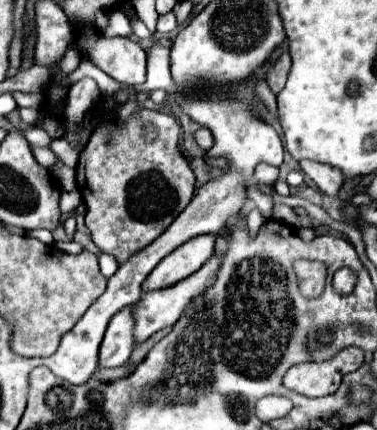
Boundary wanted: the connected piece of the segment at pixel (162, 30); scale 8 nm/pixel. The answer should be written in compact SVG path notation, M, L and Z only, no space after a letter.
M167 12L167 14L163 14L163 16L159 18L159 22L157 22L157 32L159 32L159 34L167 34L167 32L171 32L175 26L177 26L175 14L173 14L173 12Z

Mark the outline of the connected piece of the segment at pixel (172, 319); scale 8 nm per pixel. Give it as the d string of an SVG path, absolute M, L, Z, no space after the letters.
M213 254L197 272L193 272L189 278L183 278L181 282L169 286L169 288L161 288L161 290L153 290L153 292L143 292L141 300L137 302L137 342L147 340L151 334L159 332L161 328L173 326L179 316L185 312L185 308L199 296L205 294L209 290L209 286L213 286L213 282L217 280L219 274L219 256Z

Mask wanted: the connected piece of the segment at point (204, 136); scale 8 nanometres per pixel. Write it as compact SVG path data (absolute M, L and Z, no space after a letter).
M199 128L195 134L195 140L203 150L209 150L213 146L213 134L207 128Z

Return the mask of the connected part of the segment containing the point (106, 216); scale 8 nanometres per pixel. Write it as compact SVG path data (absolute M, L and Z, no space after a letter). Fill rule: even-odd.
M143 110L139 116L129 118L129 122L125 122L123 126L115 124L109 142L105 142L105 130L97 128L91 134L87 146L79 154L79 164L75 172L77 172L77 190L83 194L83 202L87 206L85 224L91 230L97 248L105 254L115 256L119 264L127 262L135 252L143 250L155 238L159 238L193 198L195 174L187 158L183 156L179 142L181 142L181 126L175 116ZM145 126L155 126L157 136L153 140L145 140Z

